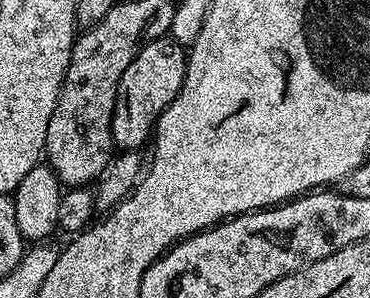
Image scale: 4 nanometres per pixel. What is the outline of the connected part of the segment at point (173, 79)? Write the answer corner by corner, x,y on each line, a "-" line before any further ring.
166,36
157,38
154,42
148,42
146,46
142,46
141,51
135,56
135,60
131,60
131,64
127,64
127,72
123,72
123,76
119,80
117,99
115,100
115,112
111,120
113,145
118,151
137,152
142,149
140,146
145,141
147,141
146,143
150,141
157,124
157,118
172,104
175,96
181,90
181,85
185,79
186,61
186,47
179,45
178,42
174,42
172,38

